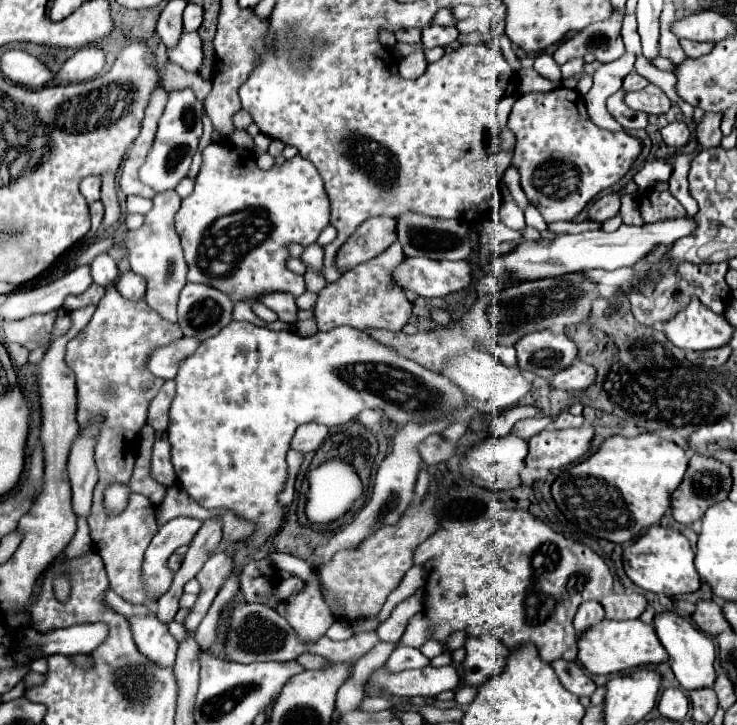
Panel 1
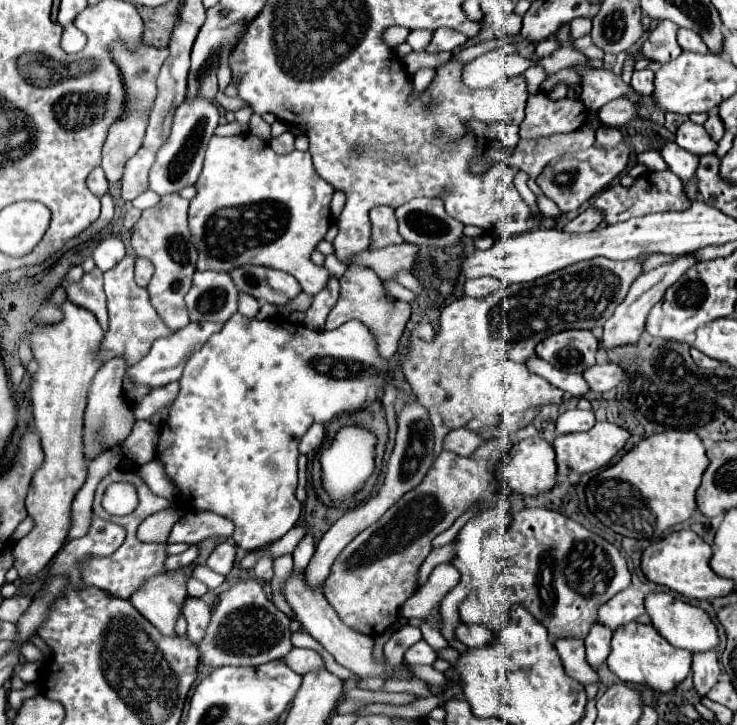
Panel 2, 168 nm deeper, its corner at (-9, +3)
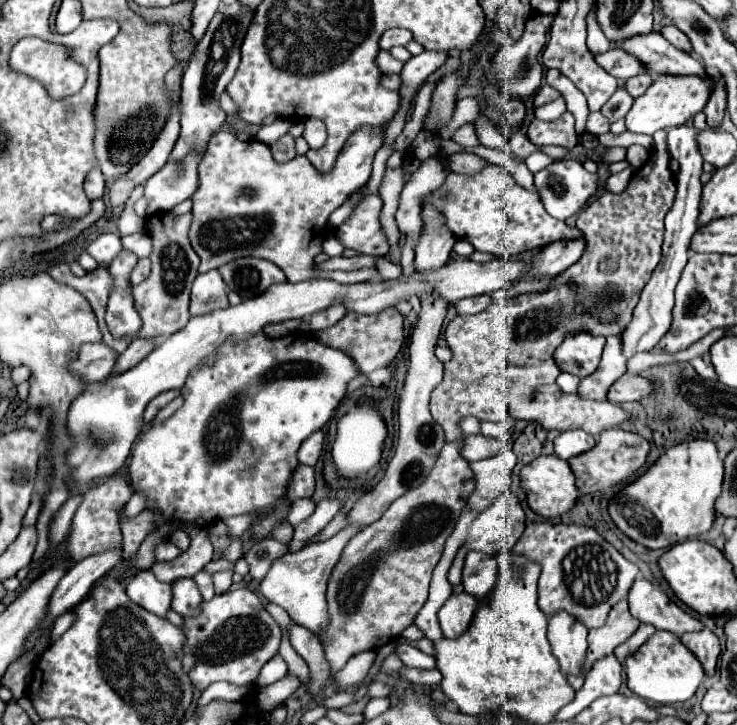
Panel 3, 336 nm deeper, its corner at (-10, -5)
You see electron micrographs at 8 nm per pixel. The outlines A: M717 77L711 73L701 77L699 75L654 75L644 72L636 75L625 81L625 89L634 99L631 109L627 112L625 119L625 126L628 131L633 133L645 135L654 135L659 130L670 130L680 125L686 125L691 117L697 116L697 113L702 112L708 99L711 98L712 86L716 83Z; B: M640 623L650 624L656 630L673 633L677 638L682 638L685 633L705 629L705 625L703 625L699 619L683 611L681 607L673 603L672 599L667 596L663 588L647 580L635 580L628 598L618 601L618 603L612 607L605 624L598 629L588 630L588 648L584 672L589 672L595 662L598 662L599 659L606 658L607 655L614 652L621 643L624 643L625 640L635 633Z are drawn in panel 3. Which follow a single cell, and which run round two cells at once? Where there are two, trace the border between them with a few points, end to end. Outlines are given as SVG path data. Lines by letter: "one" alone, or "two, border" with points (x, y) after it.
A: two, border (653, 77), (652, 83), (634, 100)
B: two, border (628, 598), (628, 610), (640, 622)

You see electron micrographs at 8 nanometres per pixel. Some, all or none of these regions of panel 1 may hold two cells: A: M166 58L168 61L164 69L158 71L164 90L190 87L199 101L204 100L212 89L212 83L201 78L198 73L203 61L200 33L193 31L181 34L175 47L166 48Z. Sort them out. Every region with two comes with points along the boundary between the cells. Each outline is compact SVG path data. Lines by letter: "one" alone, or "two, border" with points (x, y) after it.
A: two, border (168, 61), (176, 63), (187, 71), (197, 73)

